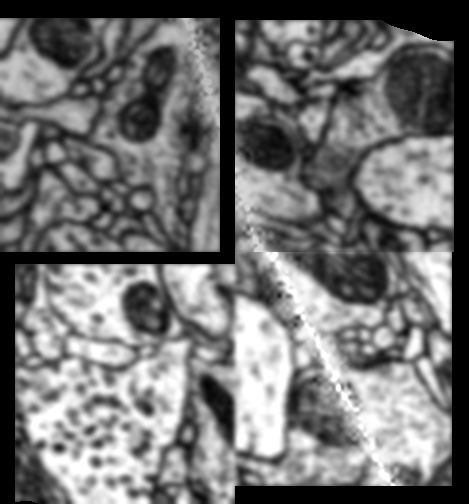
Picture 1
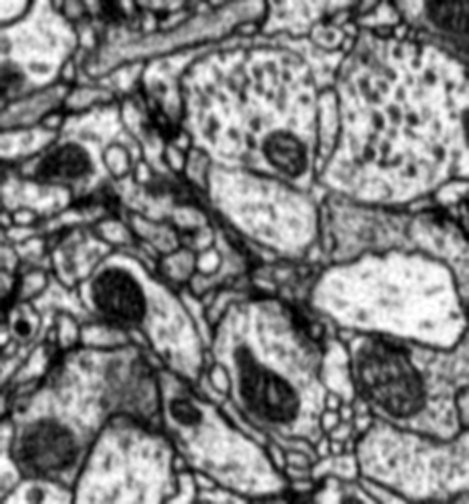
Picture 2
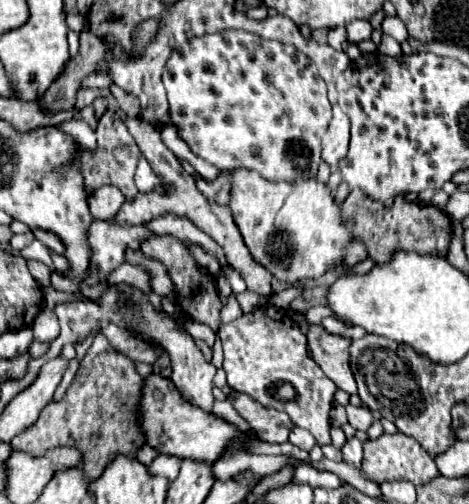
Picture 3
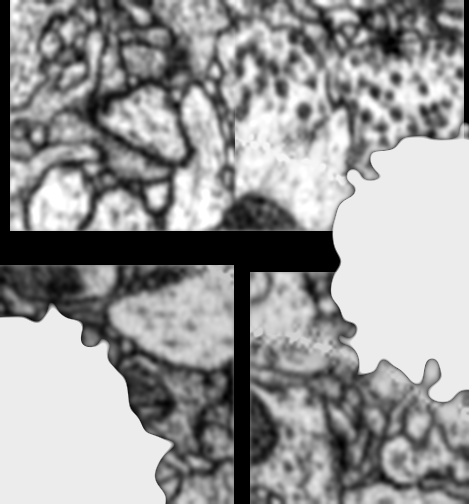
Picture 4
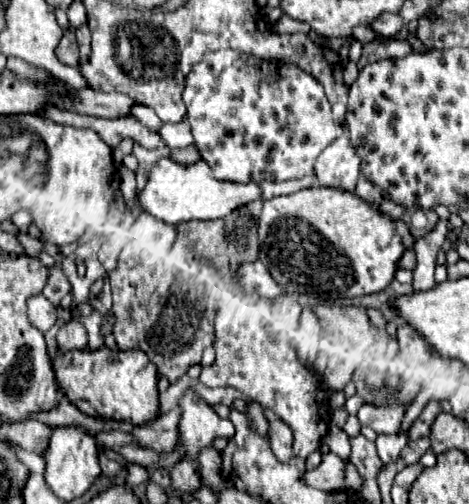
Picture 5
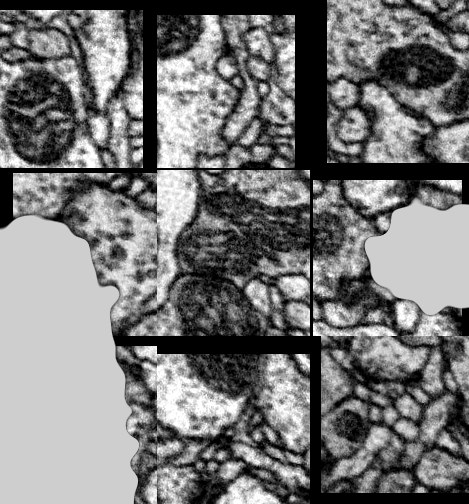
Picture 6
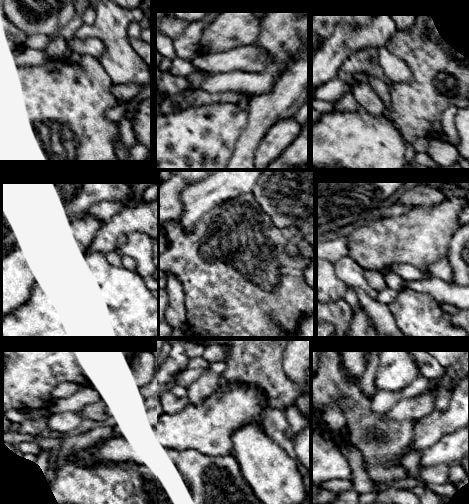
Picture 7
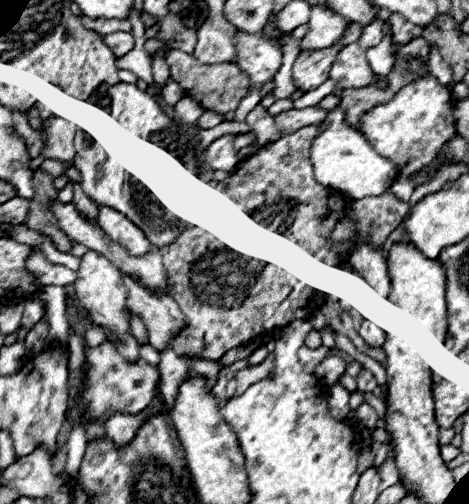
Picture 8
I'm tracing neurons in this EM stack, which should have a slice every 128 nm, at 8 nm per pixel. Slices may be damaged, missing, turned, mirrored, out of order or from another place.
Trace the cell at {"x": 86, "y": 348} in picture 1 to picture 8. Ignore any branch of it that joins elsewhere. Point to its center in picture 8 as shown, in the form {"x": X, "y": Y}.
{"x": 119, "y": 227}

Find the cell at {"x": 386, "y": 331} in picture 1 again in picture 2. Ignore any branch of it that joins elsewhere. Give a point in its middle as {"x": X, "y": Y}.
{"x": 343, "y": 429}

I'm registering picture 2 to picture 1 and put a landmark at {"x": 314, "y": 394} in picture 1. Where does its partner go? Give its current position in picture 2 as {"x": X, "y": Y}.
{"x": 374, "y": 358}

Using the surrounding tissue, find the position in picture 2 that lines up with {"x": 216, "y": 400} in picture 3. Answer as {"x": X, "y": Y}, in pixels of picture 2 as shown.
{"x": 215, "y": 403}

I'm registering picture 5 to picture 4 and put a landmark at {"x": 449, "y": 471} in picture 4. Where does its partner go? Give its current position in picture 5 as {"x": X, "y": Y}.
{"x": 212, "y": 200}

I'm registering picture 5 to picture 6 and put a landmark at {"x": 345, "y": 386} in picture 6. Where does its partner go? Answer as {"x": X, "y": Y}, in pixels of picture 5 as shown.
{"x": 349, "y": 371}

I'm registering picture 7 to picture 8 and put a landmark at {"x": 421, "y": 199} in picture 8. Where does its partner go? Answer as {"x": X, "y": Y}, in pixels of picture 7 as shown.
{"x": 277, "y": 420}

